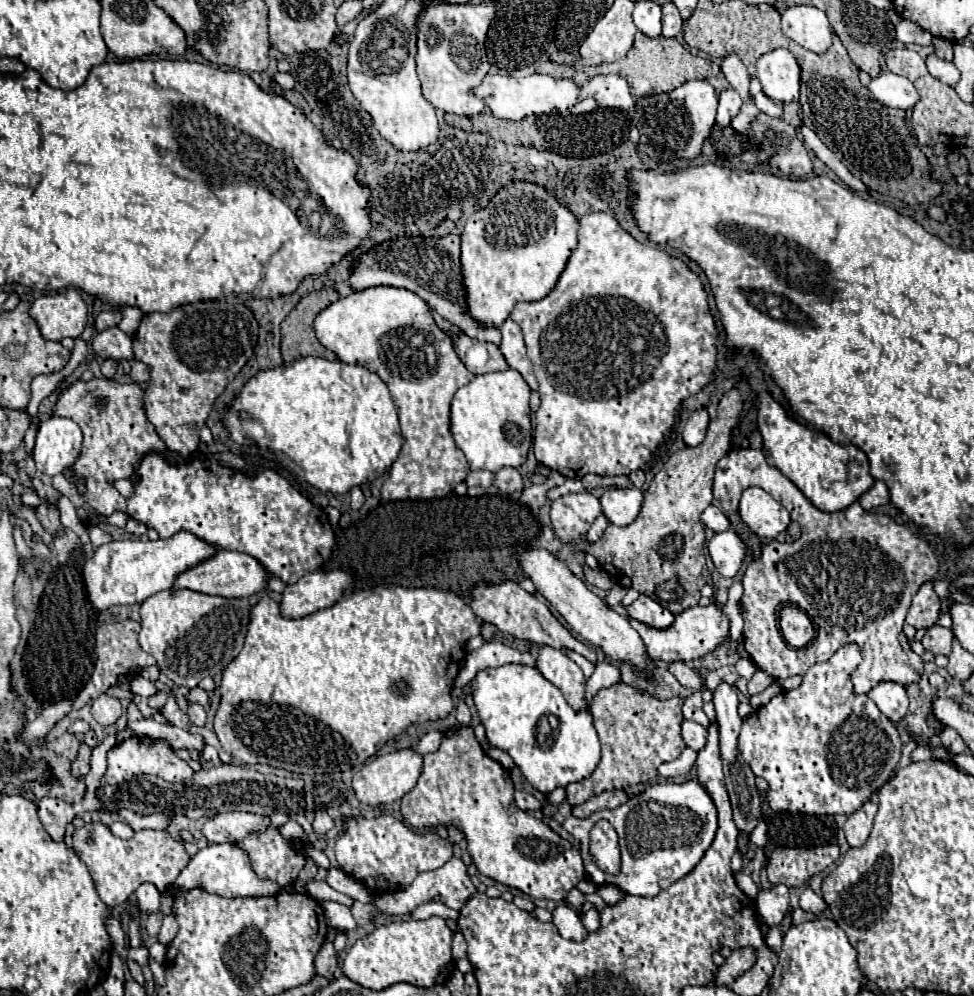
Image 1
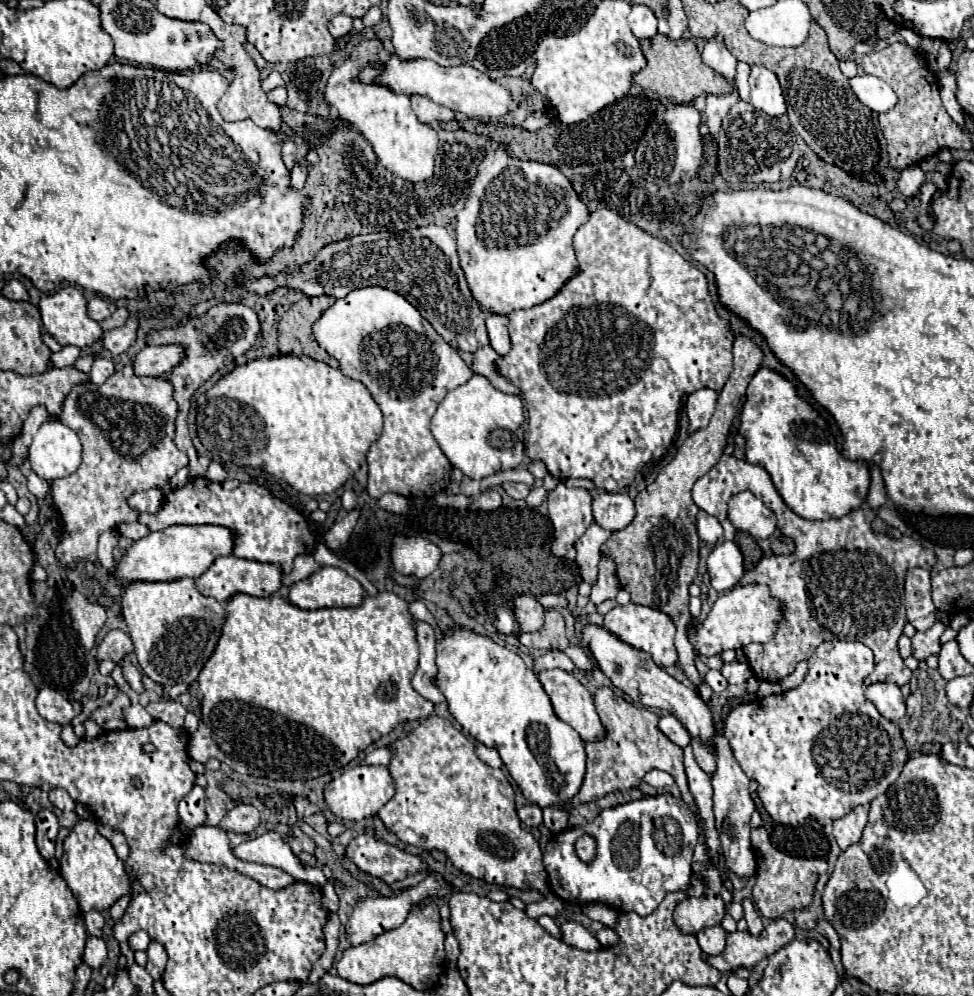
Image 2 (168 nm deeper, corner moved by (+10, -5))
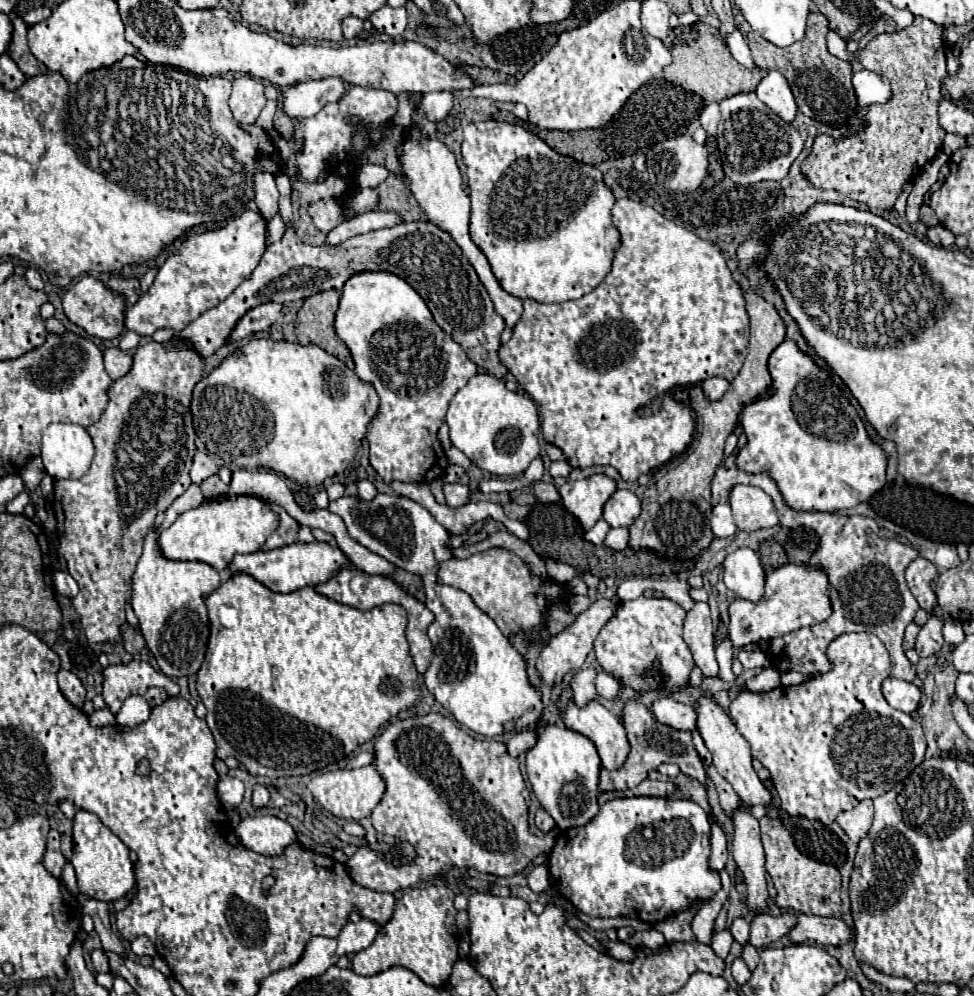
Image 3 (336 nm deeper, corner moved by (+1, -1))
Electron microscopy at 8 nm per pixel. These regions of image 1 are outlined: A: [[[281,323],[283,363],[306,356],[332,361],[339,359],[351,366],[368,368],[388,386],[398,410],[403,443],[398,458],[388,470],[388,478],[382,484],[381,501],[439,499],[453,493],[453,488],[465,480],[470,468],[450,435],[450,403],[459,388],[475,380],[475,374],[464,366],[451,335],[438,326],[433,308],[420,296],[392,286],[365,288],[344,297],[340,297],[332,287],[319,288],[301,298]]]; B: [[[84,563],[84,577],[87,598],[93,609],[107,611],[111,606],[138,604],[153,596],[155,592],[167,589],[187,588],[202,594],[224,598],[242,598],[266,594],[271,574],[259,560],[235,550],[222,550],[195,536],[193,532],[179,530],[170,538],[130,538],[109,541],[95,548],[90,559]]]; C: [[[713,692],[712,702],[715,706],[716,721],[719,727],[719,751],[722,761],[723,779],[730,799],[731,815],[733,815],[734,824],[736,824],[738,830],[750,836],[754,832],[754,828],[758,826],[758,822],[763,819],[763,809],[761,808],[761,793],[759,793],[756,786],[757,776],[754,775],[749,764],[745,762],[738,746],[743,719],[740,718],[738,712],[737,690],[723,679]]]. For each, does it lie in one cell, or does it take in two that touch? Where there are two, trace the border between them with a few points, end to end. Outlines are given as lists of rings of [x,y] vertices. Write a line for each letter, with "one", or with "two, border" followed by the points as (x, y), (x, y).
A: two, border (341, 297), (330, 303), (312, 322), (317, 339), (338, 358)
B: two, border (219, 549), (210, 557), (178, 575), (170, 586), (171, 588)
C: one

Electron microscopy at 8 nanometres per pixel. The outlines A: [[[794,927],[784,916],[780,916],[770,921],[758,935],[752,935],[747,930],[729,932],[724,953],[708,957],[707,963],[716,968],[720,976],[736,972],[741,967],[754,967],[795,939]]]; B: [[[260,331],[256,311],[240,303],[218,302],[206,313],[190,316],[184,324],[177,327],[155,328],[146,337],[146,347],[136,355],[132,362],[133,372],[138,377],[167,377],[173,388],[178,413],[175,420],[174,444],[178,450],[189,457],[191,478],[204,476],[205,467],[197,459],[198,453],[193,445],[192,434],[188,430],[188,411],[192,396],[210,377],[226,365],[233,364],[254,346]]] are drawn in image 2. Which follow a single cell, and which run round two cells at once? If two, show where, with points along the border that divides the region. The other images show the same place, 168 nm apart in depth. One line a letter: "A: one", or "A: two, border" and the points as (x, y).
A: one
B: two, border (146, 346), (179, 344), (182, 347), (182, 358), (167, 376)

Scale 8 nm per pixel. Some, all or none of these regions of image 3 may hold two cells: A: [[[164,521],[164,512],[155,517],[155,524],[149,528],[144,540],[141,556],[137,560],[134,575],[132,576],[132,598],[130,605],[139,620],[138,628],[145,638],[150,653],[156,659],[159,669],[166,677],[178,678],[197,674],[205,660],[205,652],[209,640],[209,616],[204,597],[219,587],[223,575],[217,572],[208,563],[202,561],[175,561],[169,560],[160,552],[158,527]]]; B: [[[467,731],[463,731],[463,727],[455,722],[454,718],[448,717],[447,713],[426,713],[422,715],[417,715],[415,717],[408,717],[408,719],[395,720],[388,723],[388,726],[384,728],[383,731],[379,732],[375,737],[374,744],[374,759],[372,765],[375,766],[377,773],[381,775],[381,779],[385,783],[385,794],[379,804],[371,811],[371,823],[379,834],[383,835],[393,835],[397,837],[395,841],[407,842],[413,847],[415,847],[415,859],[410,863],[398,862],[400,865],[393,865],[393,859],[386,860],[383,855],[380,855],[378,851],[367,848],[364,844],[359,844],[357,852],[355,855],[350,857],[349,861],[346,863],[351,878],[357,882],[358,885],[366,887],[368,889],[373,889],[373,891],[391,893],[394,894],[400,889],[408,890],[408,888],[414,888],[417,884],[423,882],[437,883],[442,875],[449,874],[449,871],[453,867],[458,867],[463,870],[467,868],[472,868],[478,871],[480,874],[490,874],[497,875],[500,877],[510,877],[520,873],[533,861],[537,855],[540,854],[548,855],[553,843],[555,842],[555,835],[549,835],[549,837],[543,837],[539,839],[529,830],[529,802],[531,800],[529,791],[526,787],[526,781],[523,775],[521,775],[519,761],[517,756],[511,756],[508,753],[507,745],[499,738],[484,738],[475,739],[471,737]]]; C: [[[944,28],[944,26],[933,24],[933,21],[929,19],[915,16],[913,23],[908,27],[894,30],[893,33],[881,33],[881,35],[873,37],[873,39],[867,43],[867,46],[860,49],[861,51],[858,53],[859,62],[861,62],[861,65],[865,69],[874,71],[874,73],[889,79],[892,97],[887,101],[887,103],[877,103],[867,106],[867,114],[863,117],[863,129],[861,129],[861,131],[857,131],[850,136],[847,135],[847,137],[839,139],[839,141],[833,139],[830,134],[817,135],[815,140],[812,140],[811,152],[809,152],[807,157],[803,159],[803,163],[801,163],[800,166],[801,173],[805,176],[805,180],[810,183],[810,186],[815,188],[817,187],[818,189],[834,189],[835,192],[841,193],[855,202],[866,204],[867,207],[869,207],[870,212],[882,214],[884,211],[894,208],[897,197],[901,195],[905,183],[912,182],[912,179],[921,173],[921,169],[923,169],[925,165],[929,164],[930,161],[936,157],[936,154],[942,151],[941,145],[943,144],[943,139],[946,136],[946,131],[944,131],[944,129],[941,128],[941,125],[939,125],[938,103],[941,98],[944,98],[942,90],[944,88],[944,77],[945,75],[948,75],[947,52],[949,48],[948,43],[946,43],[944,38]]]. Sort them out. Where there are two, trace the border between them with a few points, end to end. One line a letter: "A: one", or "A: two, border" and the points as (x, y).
A: one
B: one
C: one

